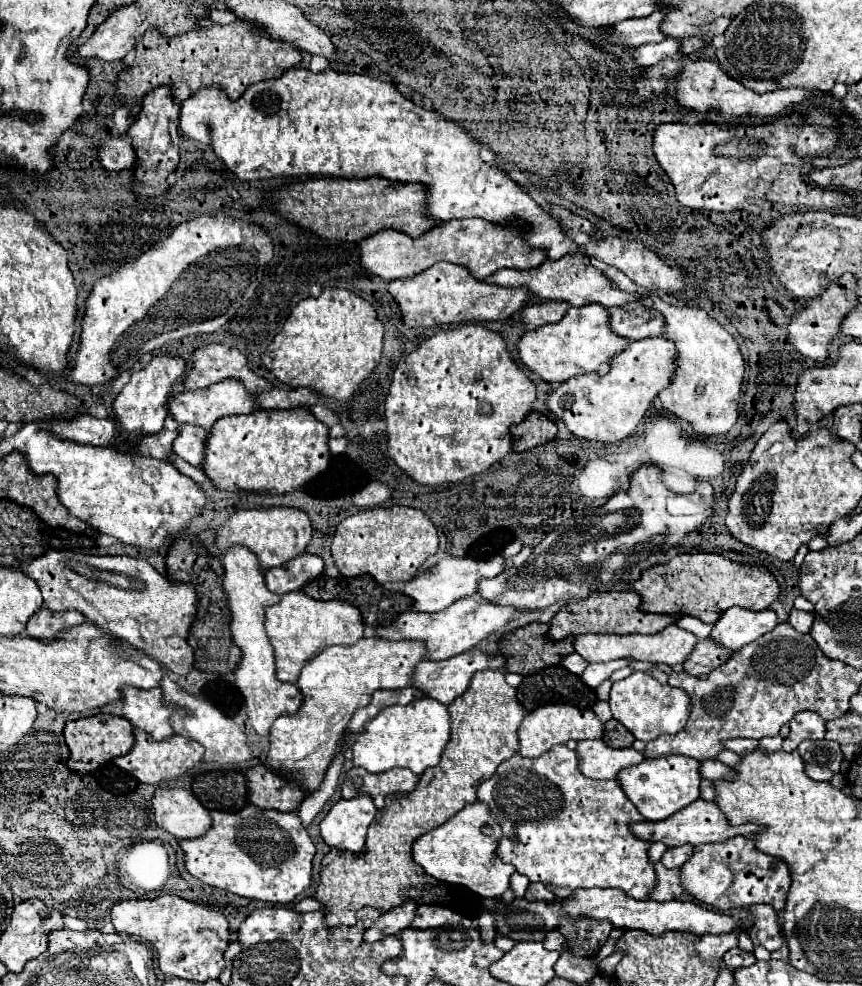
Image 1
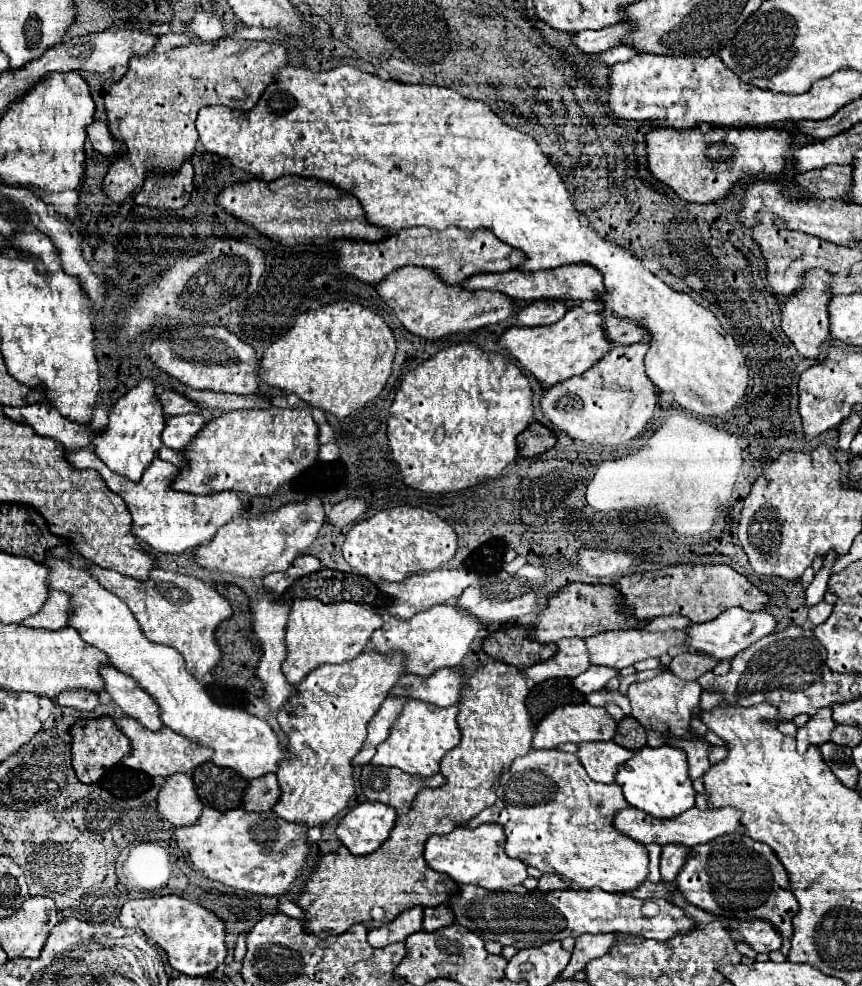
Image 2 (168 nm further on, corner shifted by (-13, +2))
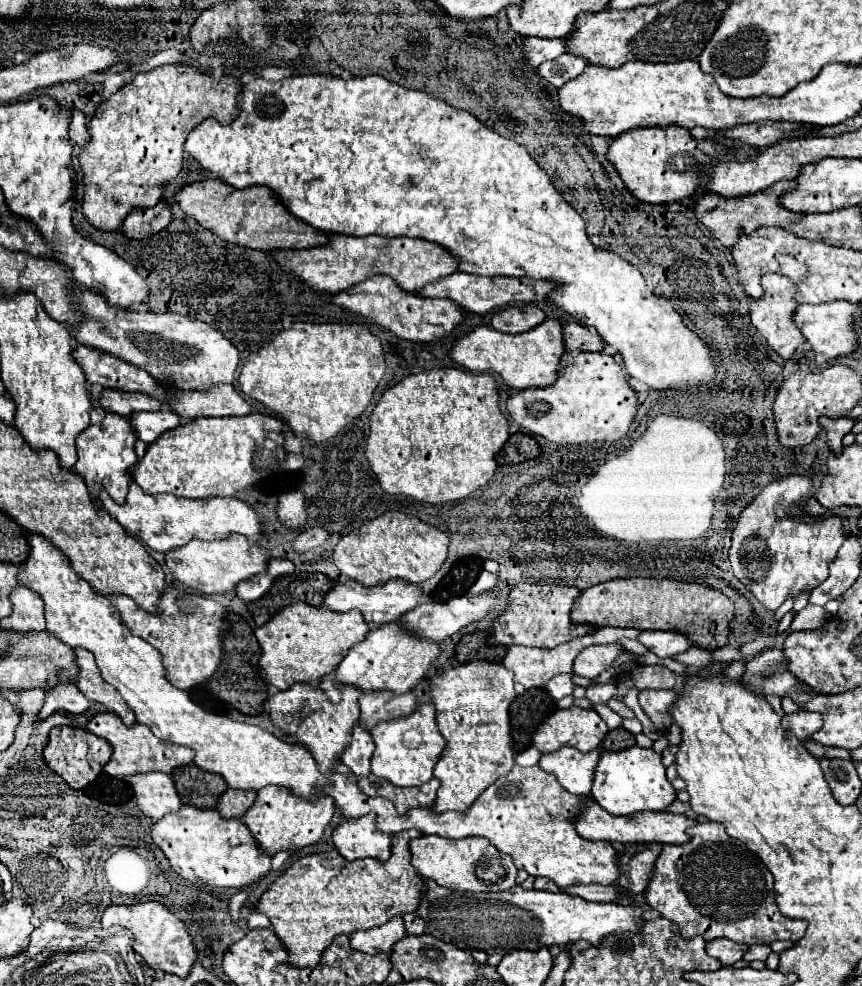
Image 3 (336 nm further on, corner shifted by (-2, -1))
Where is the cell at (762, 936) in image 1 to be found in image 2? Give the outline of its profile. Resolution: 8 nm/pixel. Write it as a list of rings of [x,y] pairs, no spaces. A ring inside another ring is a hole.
[[[726,920],[726,928],[730,930],[730,936],[736,944],[744,942],[744,944],[752,946],[756,952],[780,950],[782,938],[768,922],[762,922],[762,920],[754,920],[754,922]]]

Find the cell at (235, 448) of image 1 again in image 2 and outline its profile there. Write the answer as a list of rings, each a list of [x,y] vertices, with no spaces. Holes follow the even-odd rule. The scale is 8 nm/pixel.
[[[254,408],[214,416],[182,450],[186,466],[172,480],[172,488],[190,494],[240,490],[270,496],[302,470],[316,464],[318,428],[308,408]]]

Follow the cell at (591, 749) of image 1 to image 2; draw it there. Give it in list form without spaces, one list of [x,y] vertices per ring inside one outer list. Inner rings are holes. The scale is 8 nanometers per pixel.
[[[582,742],[578,744],[578,760],[594,782],[612,784],[614,774],[622,762],[626,762],[634,752],[618,746],[616,742]]]

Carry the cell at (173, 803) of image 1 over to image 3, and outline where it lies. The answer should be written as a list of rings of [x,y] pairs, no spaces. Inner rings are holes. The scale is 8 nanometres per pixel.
[[[143,773],[129,779],[139,809],[153,821],[163,819],[169,813],[177,813],[181,799],[175,783],[165,773]]]

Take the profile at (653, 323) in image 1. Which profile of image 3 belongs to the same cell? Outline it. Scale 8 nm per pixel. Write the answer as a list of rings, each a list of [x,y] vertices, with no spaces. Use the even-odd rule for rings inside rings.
[[[577,321],[565,323],[563,339],[567,351],[601,351],[605,345],[595,329],[587,329],[587,325],[579,325]]]

